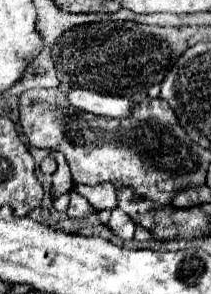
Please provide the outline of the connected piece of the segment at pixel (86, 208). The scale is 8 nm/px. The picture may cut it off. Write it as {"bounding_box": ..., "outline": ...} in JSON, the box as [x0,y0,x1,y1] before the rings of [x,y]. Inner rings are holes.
{"bounding_box":[67,191,95,221],"outline":[[[71,191],[71,203],[69,203],[69,211],[67,211],[67,215],[69,215],[71,219],[81,221],[81,219],[85,219],[85,217],[91,215],[91,213],[95,213],[95,207],[93,207],[83,195]]]}

